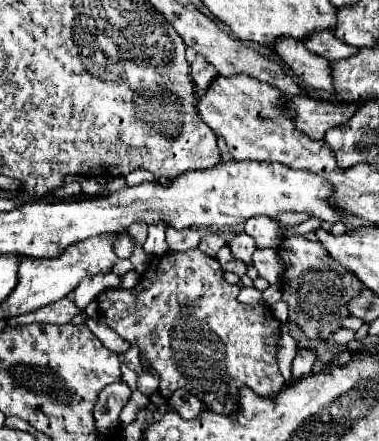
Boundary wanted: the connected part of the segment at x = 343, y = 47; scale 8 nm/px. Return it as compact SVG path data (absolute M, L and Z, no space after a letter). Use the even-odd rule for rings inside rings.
M332 31L314 33L314 35L310 35L310 37L304 41L304 45L306 45L310 51L314 51L316 55L322 55L322 57L326 57L326 59L330 59L330 61L346 59L346 57L358 53L356 47L340 41L338 37L334 37Z

